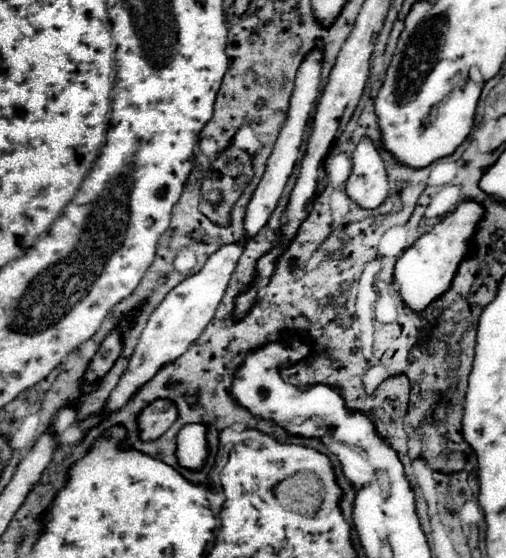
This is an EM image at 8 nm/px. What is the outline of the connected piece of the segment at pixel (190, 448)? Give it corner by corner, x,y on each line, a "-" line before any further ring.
186,424
178,434
178,450
176,450
178,462
184,468
200,470
204,466
204,460
208,456
206,436
204,436
204,424

